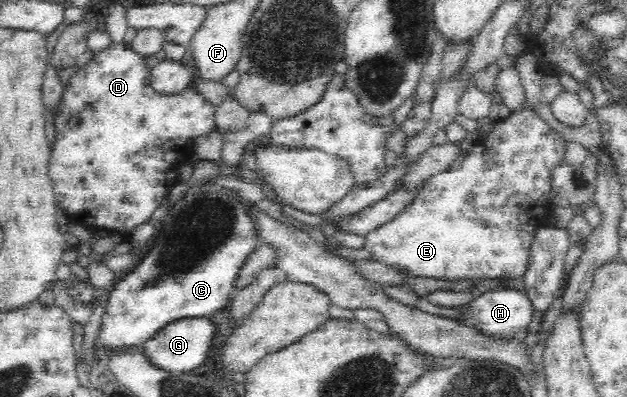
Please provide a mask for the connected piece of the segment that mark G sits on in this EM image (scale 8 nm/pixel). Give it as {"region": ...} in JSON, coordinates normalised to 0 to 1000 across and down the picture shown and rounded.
{"region":[[[290,804],[257,826],[242,851],[225,866],[222,884],[244,927],[255,935],[303,937],[306,927],[316,927],[329,902],[340,849],[338,816],[332,806]]]}

